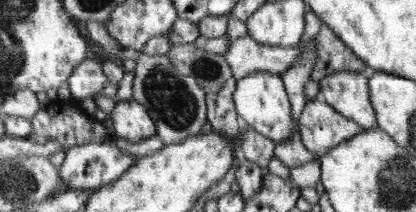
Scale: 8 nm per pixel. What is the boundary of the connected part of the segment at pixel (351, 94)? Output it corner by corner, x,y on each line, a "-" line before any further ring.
337,72
318,81
318,96
363,129
374,128
376,115
369,100
368,82
368,72

